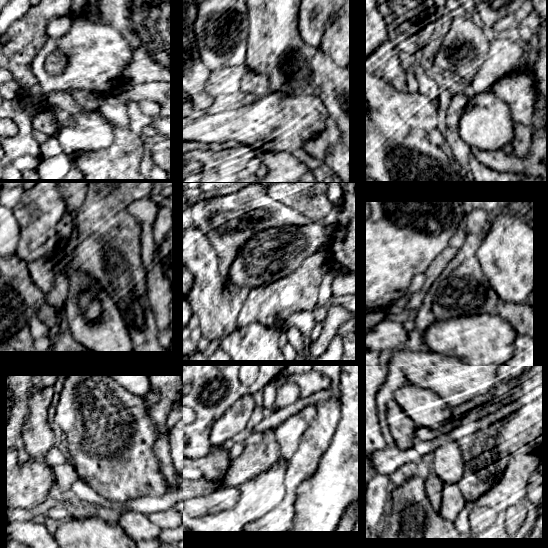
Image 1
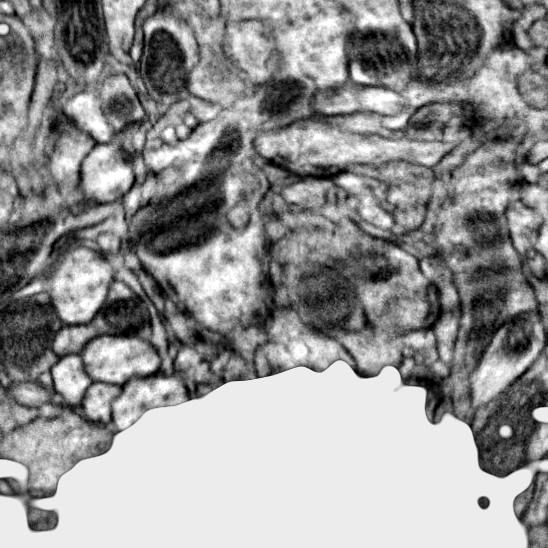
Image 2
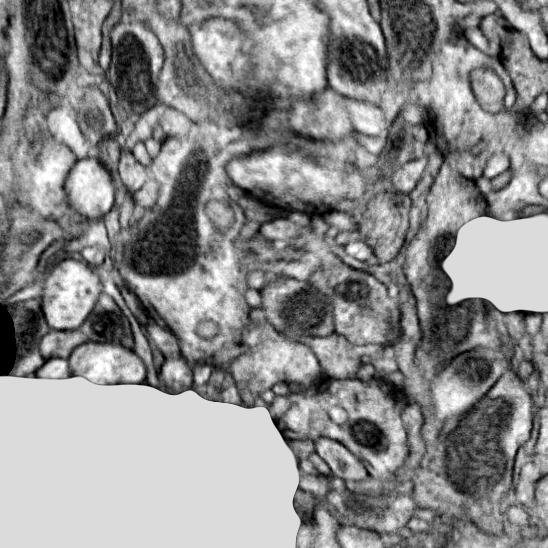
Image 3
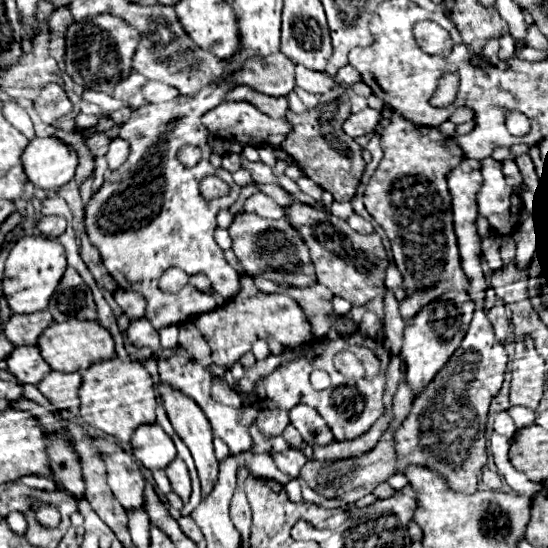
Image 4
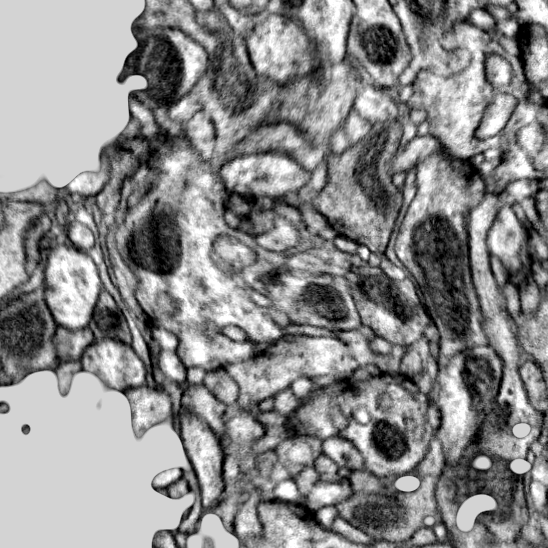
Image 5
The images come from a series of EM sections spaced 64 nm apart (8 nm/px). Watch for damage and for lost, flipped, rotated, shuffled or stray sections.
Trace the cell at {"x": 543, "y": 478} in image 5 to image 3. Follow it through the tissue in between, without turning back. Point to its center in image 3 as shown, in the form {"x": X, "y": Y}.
{"x": 530, "y": 475}

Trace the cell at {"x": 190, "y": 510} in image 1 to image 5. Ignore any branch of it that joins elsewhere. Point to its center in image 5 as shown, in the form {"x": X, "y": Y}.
{"x": 293, "y": 542}

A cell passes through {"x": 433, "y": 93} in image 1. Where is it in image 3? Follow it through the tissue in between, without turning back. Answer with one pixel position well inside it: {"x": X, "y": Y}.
{"x": 145, "y": 128}

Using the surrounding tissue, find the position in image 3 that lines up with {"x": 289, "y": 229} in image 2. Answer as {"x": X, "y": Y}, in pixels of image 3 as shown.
{"x": 266, "y": 262}

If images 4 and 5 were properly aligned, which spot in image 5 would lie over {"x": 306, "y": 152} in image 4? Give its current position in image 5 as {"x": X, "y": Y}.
{"x": 343, "y": 208}

